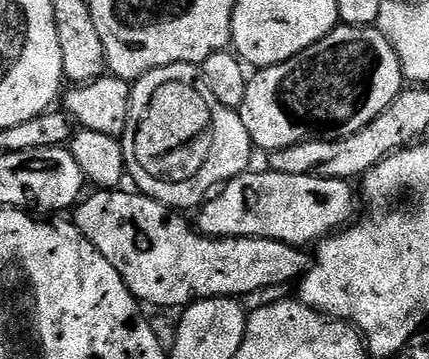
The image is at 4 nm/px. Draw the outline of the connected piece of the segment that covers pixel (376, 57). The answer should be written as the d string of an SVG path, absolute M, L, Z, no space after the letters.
M339 24L324 39L292 59L259 69L246 82L242 122L248 127L251 146L265 151L287 149L305 141L338 141L356 135L376 119L403 92L402 64L388 39L377 27Z

